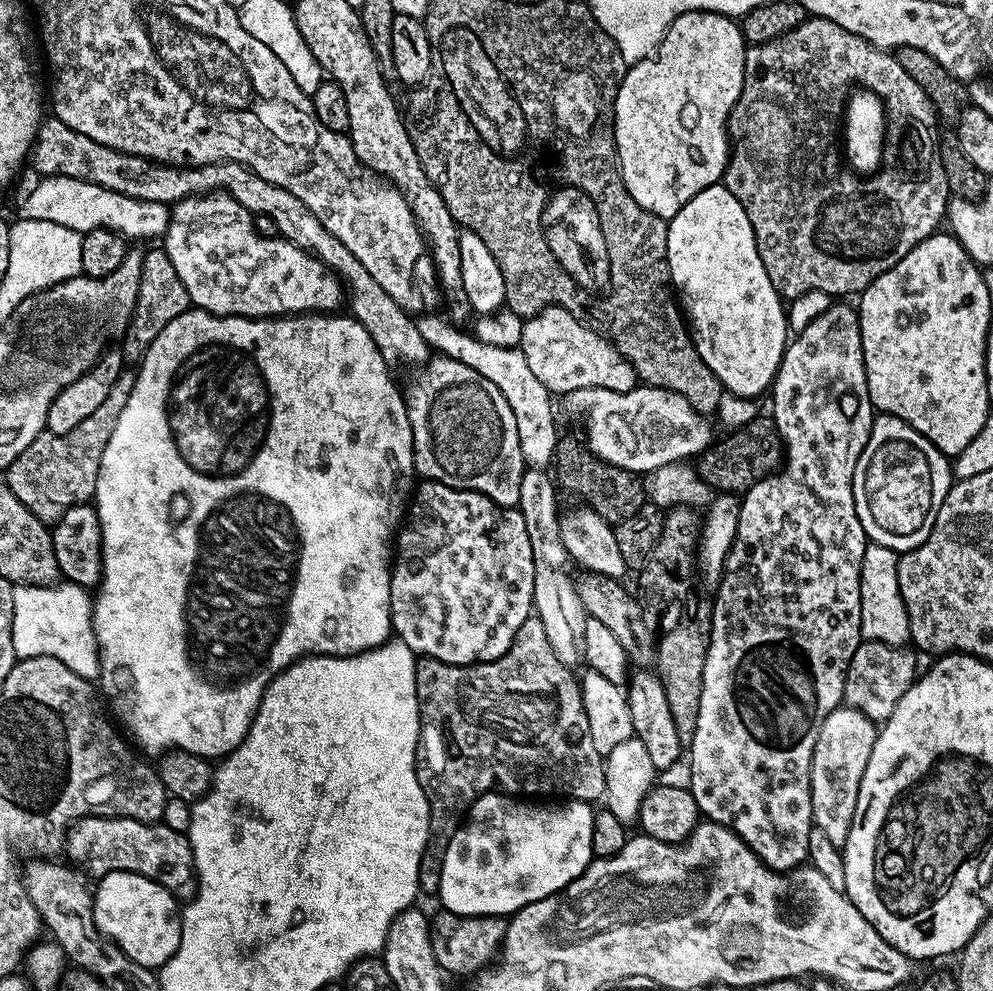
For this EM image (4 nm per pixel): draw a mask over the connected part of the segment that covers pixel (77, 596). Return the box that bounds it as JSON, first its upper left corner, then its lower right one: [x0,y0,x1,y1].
[12,582,100,681]

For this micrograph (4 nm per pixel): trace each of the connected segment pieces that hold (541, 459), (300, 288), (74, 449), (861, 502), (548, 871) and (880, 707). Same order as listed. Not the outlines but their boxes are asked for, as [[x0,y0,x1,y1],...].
[[414,313,560,467],[162,193,346,319],[6,371,136,526],[854,414,954,554],[438,792,594,917],[843,640,918,722]]

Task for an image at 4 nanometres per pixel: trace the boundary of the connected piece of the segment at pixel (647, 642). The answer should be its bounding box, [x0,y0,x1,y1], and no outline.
[575,571,656,669]

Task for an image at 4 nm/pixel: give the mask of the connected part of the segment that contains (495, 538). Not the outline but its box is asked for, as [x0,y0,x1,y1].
[390,480,534,664]

